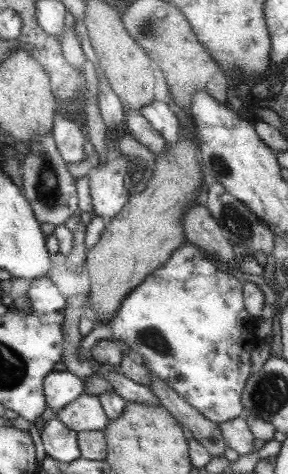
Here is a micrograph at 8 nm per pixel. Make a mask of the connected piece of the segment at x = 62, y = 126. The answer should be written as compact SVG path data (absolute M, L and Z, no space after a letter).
M58 110L55 127L52 131L58 152L68 165L86 160L84 143L88 137L79 125L63 116L63 110Z

